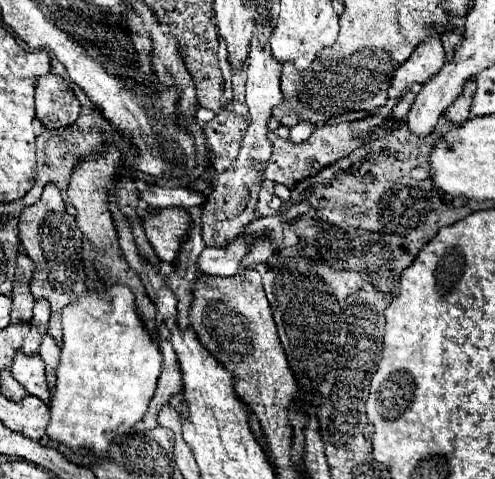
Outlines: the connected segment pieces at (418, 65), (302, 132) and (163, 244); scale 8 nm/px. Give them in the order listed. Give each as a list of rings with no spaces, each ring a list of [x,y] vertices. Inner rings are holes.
[[[433,34],[429,40],[421,42],[413,54],[409,56],[409,60],[397,68],[391,86],[399,92],[403,92],[405,88],[411,88],[413,84],[423,84],[427,82],[435,72],[439,72],[439,68],[443,66],[445,60],[445,50],[443,50],[443,42],[439,34]]]
[[[299,122],[299,124],[295,124],[293,128],[291,128],[291,136],[289,136],[289,140],[291,142],[303,142],[303,140],[307,140],[309,136],[311,136],[311,132],[315,130],[315,126],[311,124],[311,122]]]
[[[163,208],[155,214],[147,212],[143,216],[143,228],[155,254],[163,262],[175,264],[179,246],[189,230],[189,212],[183,208]]]

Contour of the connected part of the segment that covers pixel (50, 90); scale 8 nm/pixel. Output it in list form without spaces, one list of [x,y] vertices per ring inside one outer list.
[[[57,74],[37,78],[35,104],[37,104],[37,118],[47,128],[75,124],[77,116],[81,114],[81,104],[71,84]]]

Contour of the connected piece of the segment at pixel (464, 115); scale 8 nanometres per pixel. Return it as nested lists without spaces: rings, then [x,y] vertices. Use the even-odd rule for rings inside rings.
[[[467,80],[465,86],[463,86],[463,92],[455,98],[455,102],[445,110],[447,118],[453,122],[453,124],[461,124],[469,118],[469,110],[471,110],[471,100],[473,100],[473,94],[475,94],[475,80]]]

